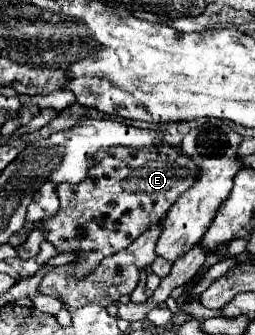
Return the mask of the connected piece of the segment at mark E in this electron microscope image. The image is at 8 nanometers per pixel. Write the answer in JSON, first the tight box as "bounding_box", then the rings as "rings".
{"bounding_box":[41,141,199,279],"rings":[[[157,141],[151,149],[109,147],[105,151],[97,151],[93,155],[93,161],[95,163],[89,167],[83,183],[77,185],[59,183],[55,187],[61,207],[53,217],[45,217],[41,221],[41,229],[45,231],[45,241],[49,241],[57,249],[57,253],[79,255],[75,261],[71,261],[73,267],[69,267],[67,271],[67,275],[73,279],[85,279],[99,267],[99,263],[105,257],[123,251],[123,247],[129,247],[141,233],[157,225],[167,215],[175,199],[187,189],[191,189],[191,185],[199,177],[199,167],[193,163],[193,159],[185,155],[179,147],[171,147],[163,141]]]}

